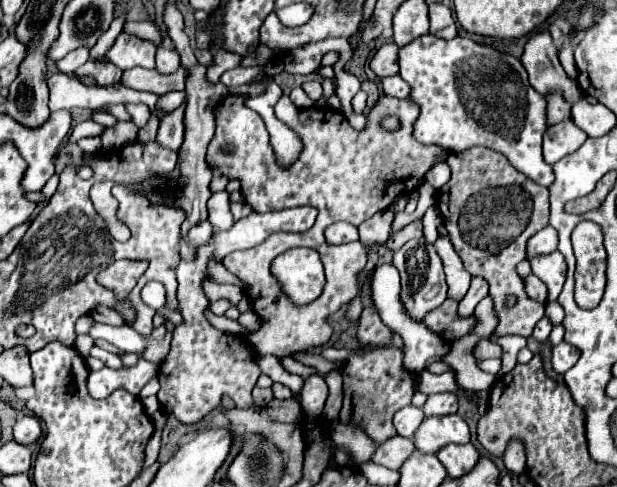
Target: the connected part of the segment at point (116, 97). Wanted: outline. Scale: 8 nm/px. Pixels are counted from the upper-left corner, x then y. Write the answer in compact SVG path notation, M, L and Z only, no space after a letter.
M55 73L47 79L49 85L49 109L75 109L75 107L87 107L87 109L99 109L105 105L127 105L127 103L145 103L151 113L157 115L159 121L167 115L167 111L159 109L161 95L137 91L131 87L125 87L123 83L113 83L107 87L87 87L81 81L77 81L71 75Z

